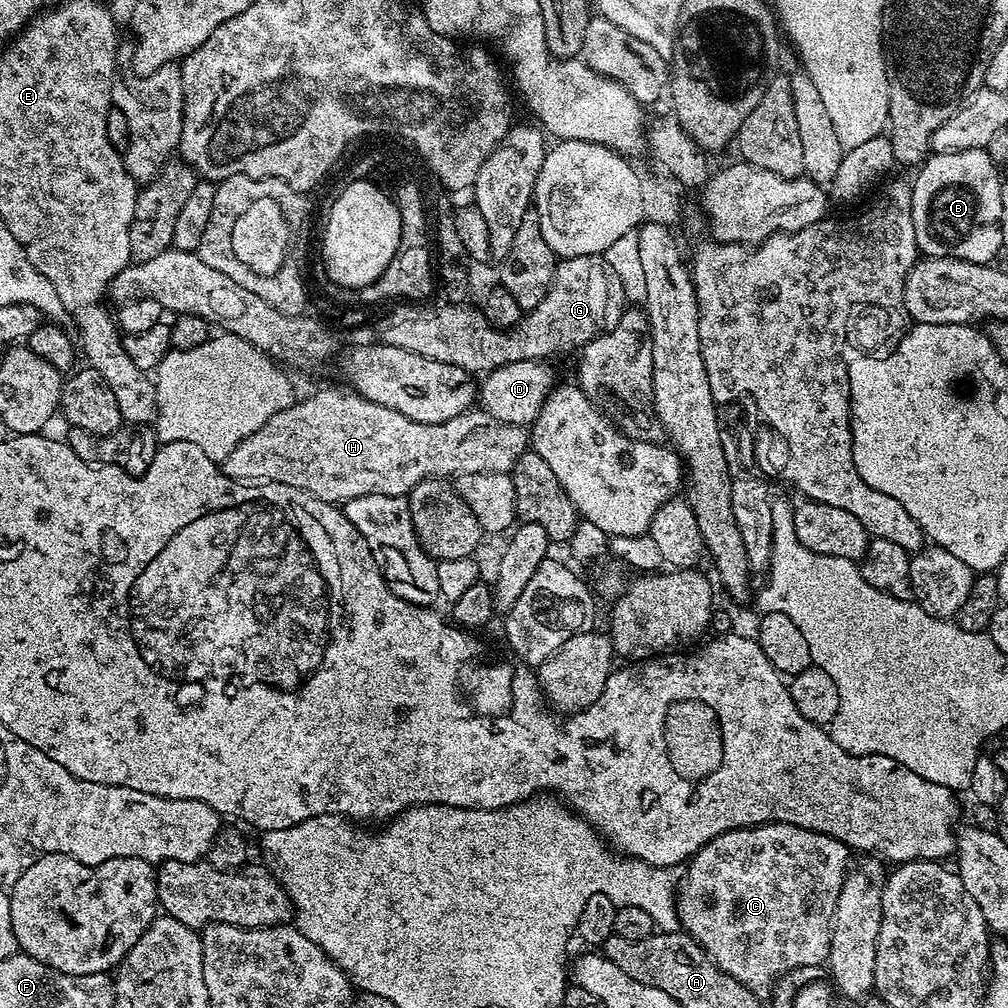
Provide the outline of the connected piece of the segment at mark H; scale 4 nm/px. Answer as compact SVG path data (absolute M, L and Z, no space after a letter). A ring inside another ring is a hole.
M324 388L321 392L316 392L313 396L306 397L301 404L300 401L293 402L286 410L274 414L274 418L270 418L261 428L254 430L254 434L242 438L242 442L238 442L236 449L222 462L222 470L232 480L255 482L258 484L285 484L286 486L294 486L298 490L308 492L310 495L316 496L328 504L340 506L347 501L359 496L365 496L366 494L407 496L414 486L418 486L418 482L429 478L455 478L461 474L511 473L514 462L518 462L518 458L523 452L529 451L530 448L530 432L527 427L519 424L507 424L483 410L469 410L458 414L454 418L450 418L446 422L427 424L426 422L414 422L410 418L406 418L406 414L398 414L398 410L390 410L386 406L378 406L374 402L370 402L365 396L356 395L355 391L347 391L339 392L336 388Z

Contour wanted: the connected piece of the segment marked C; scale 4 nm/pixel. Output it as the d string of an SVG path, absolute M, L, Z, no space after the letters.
M758 824L751 828L731 828L730 831L716 836L693 854L687 861L688 869L684 877L679 877L676 894L676 916L680 919L680 928L693 937L708 953L709 959L722 969L726 975L732 975L747 987L756 997L763 997L773 987L774 981L790 968L820 966L827 961L831 946L832 915L835 914L835 903L846 875L844 863L850 856L850 850L838 838L830 838L821 832L811 832L793 824Z

